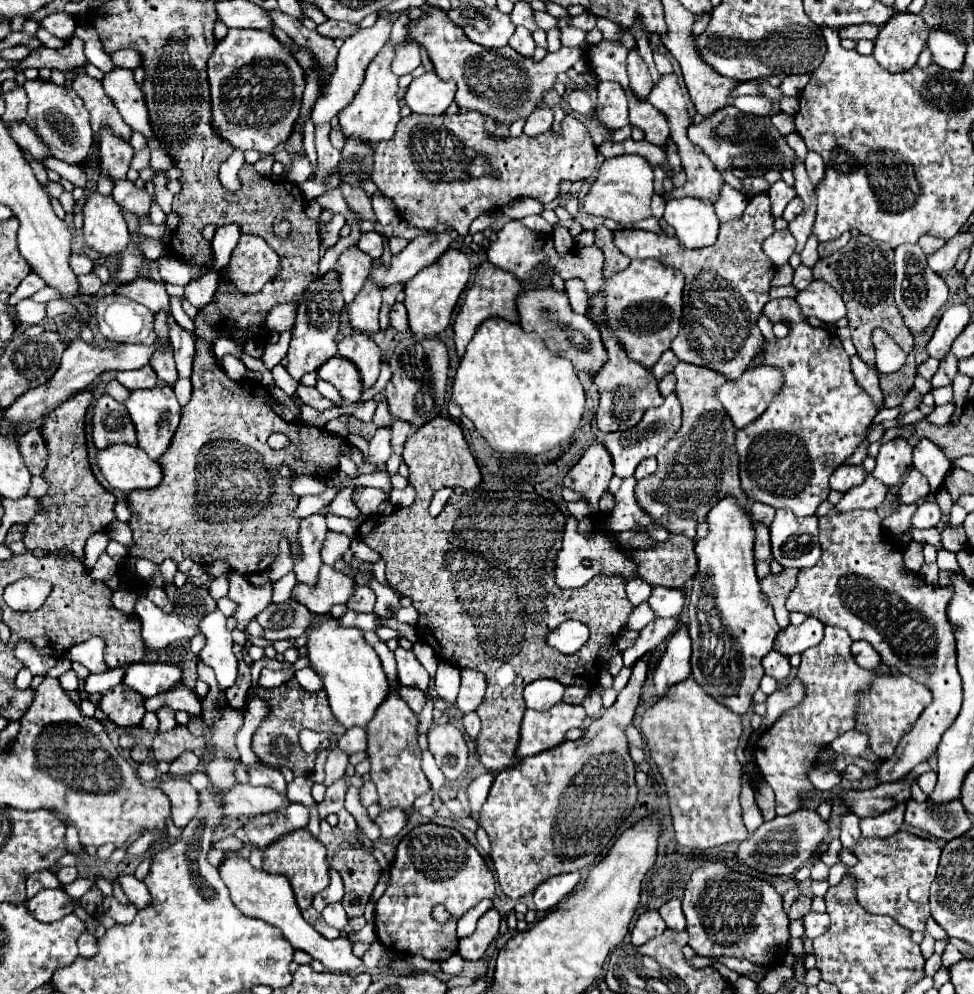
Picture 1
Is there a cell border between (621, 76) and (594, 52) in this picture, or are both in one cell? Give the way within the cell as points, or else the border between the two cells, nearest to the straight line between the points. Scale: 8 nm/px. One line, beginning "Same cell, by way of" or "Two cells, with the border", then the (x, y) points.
Same cell, by way of (610, 63)

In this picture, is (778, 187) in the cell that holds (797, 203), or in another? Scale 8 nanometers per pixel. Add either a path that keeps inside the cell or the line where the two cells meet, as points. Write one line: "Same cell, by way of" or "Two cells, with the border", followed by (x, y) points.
Two cells, with the border (782, 218), (783, 212), (785, 211), (787, 204), (791, 202), (791, 200), (796, 195)

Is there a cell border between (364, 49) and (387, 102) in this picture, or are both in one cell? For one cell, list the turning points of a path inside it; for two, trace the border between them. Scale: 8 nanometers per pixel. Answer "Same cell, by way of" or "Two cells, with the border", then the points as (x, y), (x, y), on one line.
Two cells, with the border (338, 117), (351, 104), (353, 98), (356, 98), (357, 92), (361, 89), (361, 84), (364, 82), (369, 64), (388, 42), (392, 32), (393, 20)

